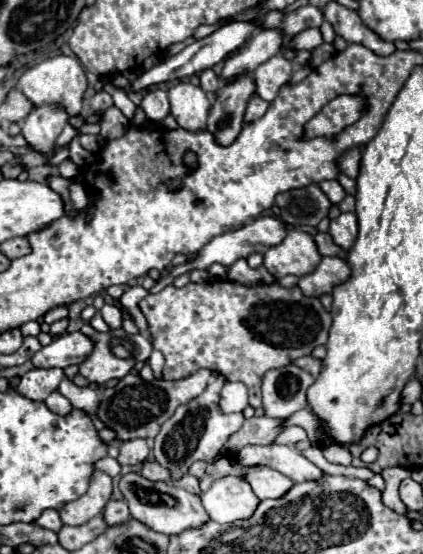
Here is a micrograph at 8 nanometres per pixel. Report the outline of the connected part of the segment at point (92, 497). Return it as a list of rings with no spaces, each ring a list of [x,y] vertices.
[[[94,470],[88,492],[80,496],[78,500],[64,504],[58,510],[60,520],[70,526],[78,526],[78,524],[92,520],[94,516],[102,514],[106,502],[110,500],[110,494],[112,494],[112,478],[106,472]]]

